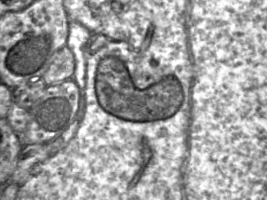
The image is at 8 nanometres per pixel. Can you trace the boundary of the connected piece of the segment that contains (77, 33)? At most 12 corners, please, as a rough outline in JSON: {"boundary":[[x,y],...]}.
{"boundary":[[69,23],[67,46],[75,57],[73,79],[80,91],[76,120],[85,114],[86,47],[91,31]]}

